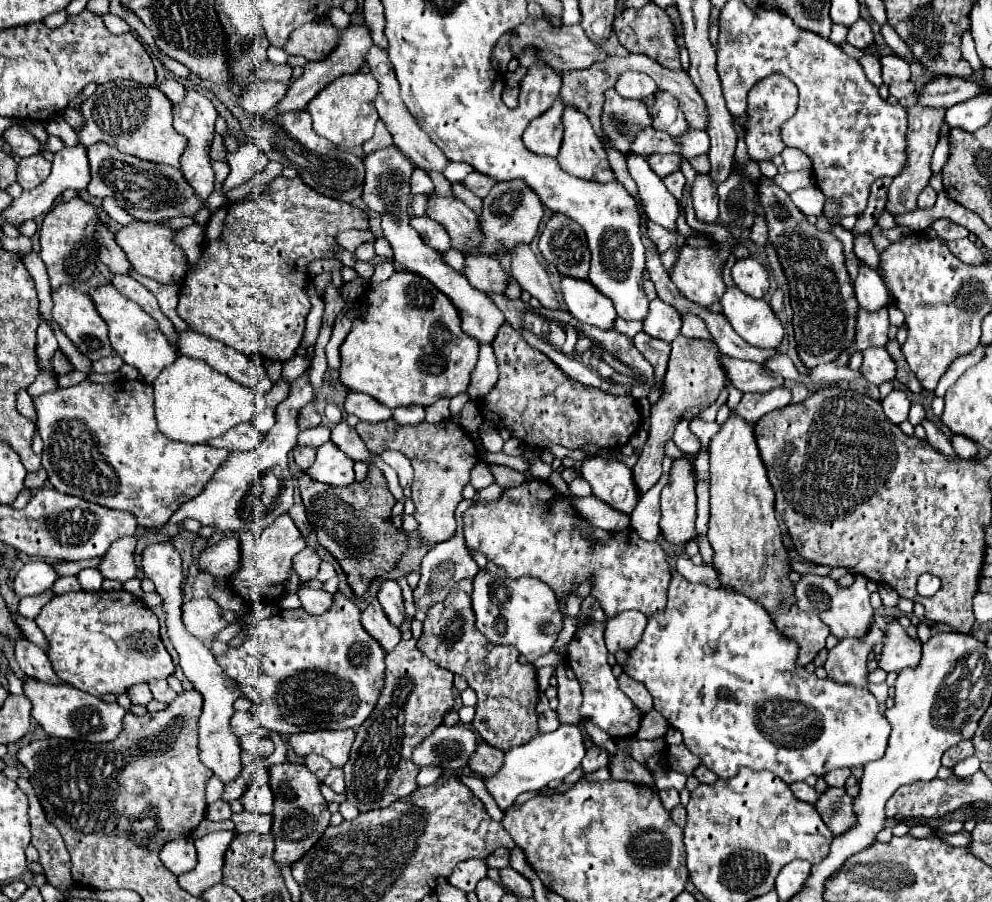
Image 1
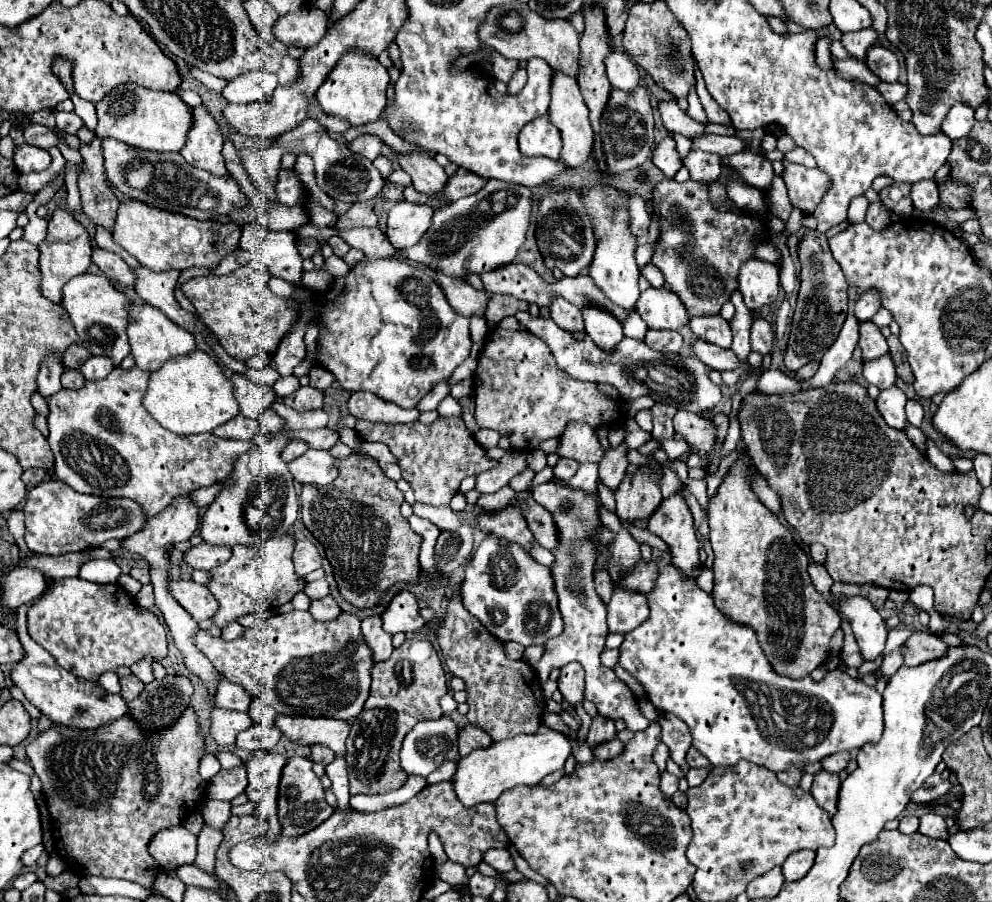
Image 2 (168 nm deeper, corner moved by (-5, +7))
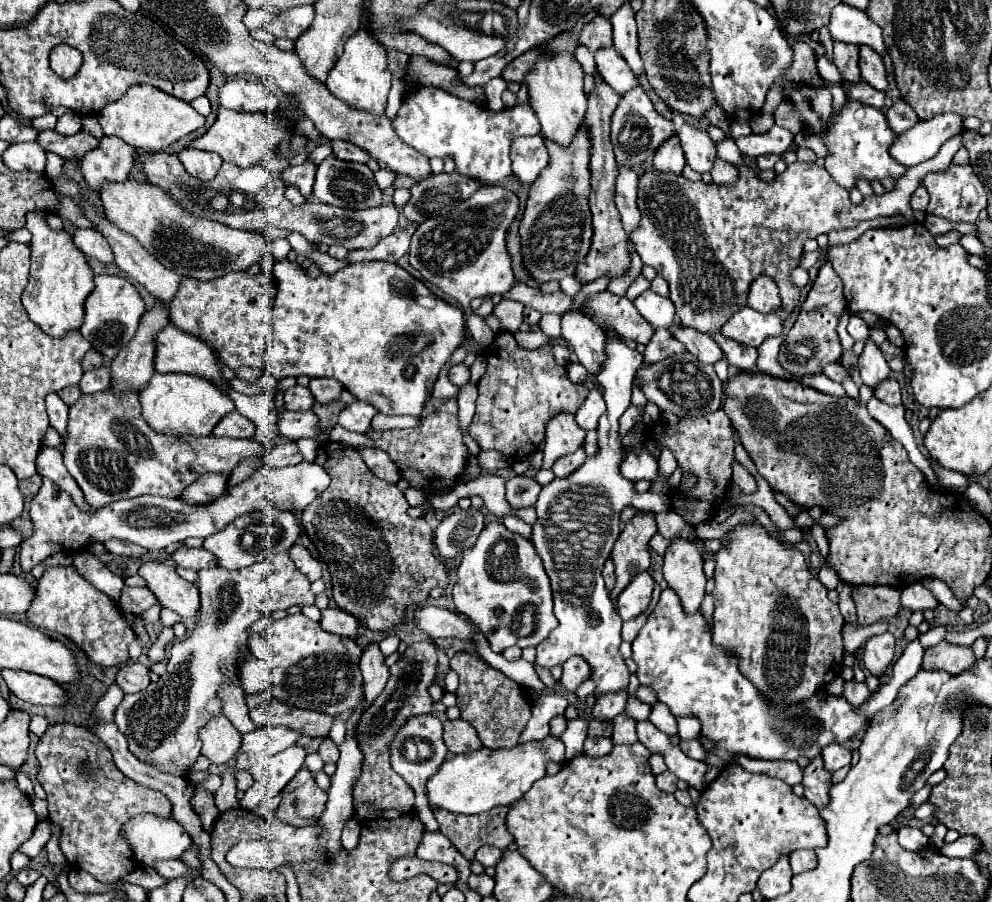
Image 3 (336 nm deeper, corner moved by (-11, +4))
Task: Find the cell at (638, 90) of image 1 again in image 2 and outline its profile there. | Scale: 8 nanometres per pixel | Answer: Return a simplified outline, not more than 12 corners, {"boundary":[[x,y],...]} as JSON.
{"boundary":[[623,52],[609,54],[613,88],[629,92],[639,86],[639,66]]}

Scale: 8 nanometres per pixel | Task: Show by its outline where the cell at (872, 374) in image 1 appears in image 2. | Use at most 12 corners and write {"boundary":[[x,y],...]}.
{"boundary":[[889,354],[863,364],[863,376],[881,390],[895,384]]}

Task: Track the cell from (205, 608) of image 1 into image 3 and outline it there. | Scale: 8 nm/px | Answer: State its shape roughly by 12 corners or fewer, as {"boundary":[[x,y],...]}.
{"boundary":[[143,563],[147,581],[161,607],[195,617],[199,589],[181,579],[175,567]]}

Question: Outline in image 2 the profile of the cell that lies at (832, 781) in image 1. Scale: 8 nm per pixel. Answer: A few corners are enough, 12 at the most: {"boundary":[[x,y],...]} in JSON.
{"boundary":[[831,754],[823,770],[839,774],[849,764],[849,754]]}

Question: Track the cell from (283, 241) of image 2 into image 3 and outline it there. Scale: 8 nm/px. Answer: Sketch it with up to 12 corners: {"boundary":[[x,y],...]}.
{"boundary":[[275,263],[271,375],[419,417],[463,313],[395,263]]}

